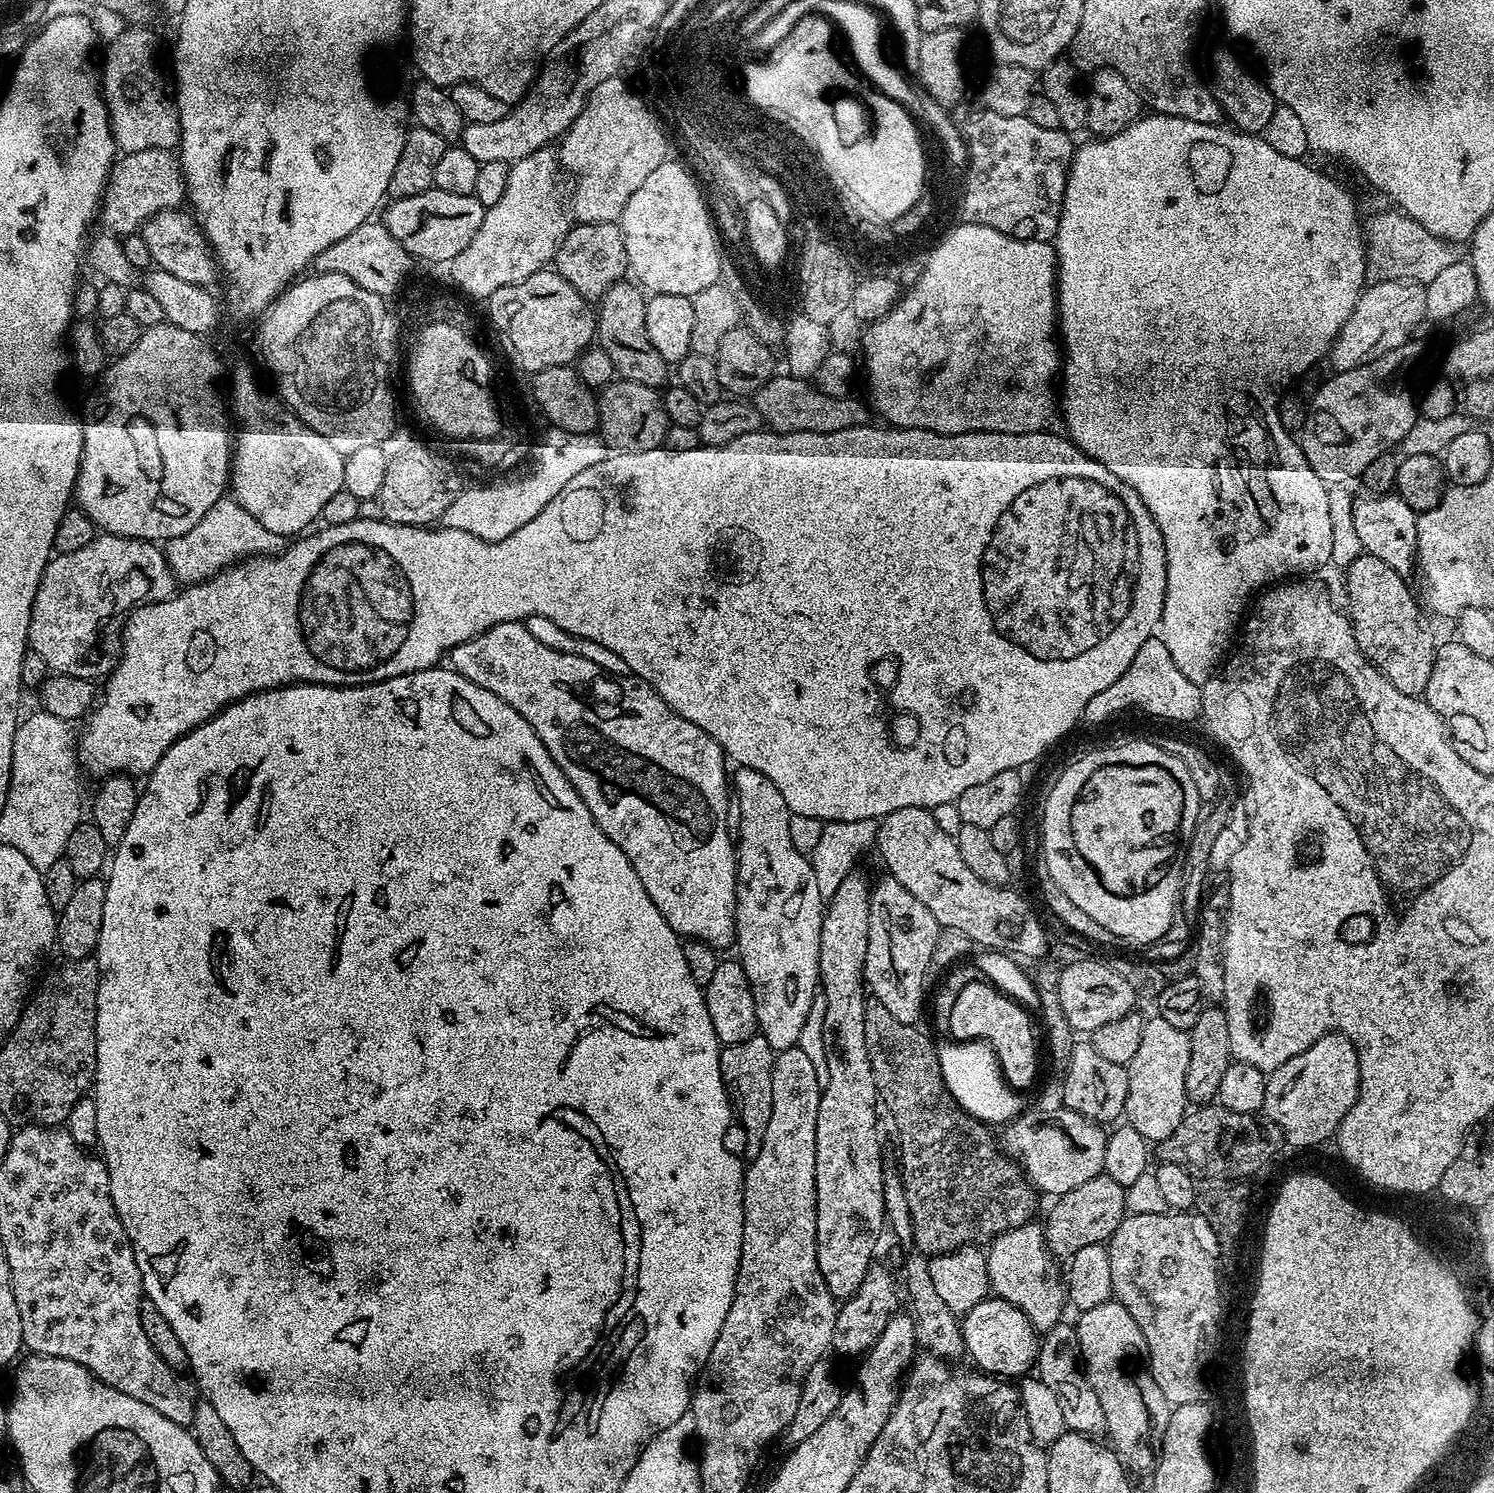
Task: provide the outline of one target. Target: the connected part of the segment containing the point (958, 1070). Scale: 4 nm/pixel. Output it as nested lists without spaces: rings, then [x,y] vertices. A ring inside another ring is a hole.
[[[957,1040],[940,1044],[936,1049],[942,1066],[942,1078],[950,1094],[974,1118],[989,1126],[1007,1125],[1025,1111],[1026,1105],[1019,1091],[1008,1085],[1000,1069],[994,1050],[982,1040]]]

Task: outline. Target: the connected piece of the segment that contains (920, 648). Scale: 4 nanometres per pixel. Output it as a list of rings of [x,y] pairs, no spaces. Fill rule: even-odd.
[[[872,427],[834,430],[830,434],[761,430],[742,434],[734,438],[734,442],[724,444],[721,448],[701,446],[694,450],[675,452],[661,446],[641,452],[616,452],[608,455],[602,462],[594,462],[594,466],[586,466],[582,474],[570,478],[570,482],[566,482],[566,490],[562,490],[562,494],[558,494],[554,502],[550,502],[541,510],[538,518],[532,518],[530,522],[526,522],[526,526],[522,526],[522,530],[514,530],[510,538],[501,540],[483,540],[474,534],[466,534],[466,530],[454,530],[443,526],[415,528],[409,524],[392,524],[383,518],[378,520],[361,518],[352,522],[330,524],[321,527],[321,532],[313,531],[311,534],[301,535],[293,539],[289,543],[293,544],[288,549],[285,547],[279,554],[255,555],[243,562],[234,563],[207,580],[181,587],[168,600],[141,603],[127,617],[129,620],[124,628],[124,649],[120,652],[120,661],[117,662],[116,669],[109,674],[108,681],[104,684],[104,692],[102,688],[102,695],[86,717],[88,729],[82,734],[80,732],[78,736],[79,763],[83,771],[85,768],[86,771],[93,772],[97,778],[113,774],[127,774],[133,778],[140,778],[152,772],[154,766],[158,766],[162,754],[171,744],[181,740],[188,732],[193,732],[198,725],[217,716],[229,704],[247,696],[253,696],[255,692],[265,692],[268,688],[283,688],[285,684],[332,684],[336,688],[352,688],[355,684],[377,684],[383,680],[398,678],[402,674],[437,667],[443,661],[440,659],[443,656],[445,659],[446,654],[451,653],[452,649],[457,648],[462,642],[480,636],[495,624],[511,620],[524,622],[530,615],[542,615],[550,618],[555,625],[574,636],[598,642],[599,645],[614,650],[614,653],[630,666],[631,675],[645,680],[672,707],[673,712],[686,718],[686,722],[694,722],[694,726],[706,730],[706,734],[710,734],[710,738],[714,738],[714,742],[718,742],[723,748],[725,757],[732,759],[733,756],[739,767],[758,770],[758,774],[766,774],[770,782],[778,786],[782,798],[786,798],[786,806],[793,817],[805,816],[808,820],[816,819],[820,820],[819,822],[879,821],[889,816],[894,810],[903,808],[931,810],[943,803],[955,801],[962,794],[962,790],[970,790],[970,786],[978,786],[978,782],[987,782],[988,779],[994,778],[994,774],[1002,774],[1002,770],[1011,768],[1020,770],[1023,769],[1023,764],[1034,763],[1051,744],[1058,743],[1076,723],[1081,723],[1086,702],[1090,702],[1094,694],[1102,694],[1106,686],[1114,686],[1114,682],[1118,682],[1118,678],[1126,674],[1126,666],[1134,662],[1134,654],[1138,654],[1138,646],[1142,646],[1142,642],[1149,640],[1160,626],[1166,594],[1164,539],[1150,510],[1146,510],[1142,498],[1138,498],[1138,494],[1134,494],[1134,490],[1126,486],[1126,482],[1110,474],[1110,470],[1106,470],[1102,462],[1087,456],[1077,444],[1068,439],[1067,435],[1055,436],[1052,430],[1045,430],[1030,434],[967,432],[957,436],[943,436],[937,432],[927,432],[917,428]]]

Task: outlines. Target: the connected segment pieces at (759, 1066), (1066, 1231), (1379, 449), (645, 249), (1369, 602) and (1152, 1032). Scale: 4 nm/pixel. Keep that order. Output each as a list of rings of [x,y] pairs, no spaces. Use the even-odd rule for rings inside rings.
[[[759,1034],[746,1038],[746,1042],[726,1044],[720,1049],[720,1073],[724,1089],[728,1092],[728,1103],[732,1105],[735,1119],[740,1120],[744,1127],[744,1152],[748,1160],[758,1158],[758,1150],[762,1150],[762,1138],[766,1134],[766,1126],[770,1126],[770,1110],[774,1106],[774,1062],[776,1053],[773,1052],[770,1042]]]
[[[1103,1174],[1090,1178],[1090,1182],[1082,1182],[1082,1186],[1074,1186],[1074,1190],[1055,1197],[1051,1203],[1048,1221],[1043,1221],[1042,1227],[1048,1250],[1056,1258],[1070,1258],[1078,1254],[1082,1246],[1104,1244],[1112,1237],[1114,1230],[1118,1230],[1126,1215],[1124,1187]]]
[[[1408,343],[1382,354],[1369,364],[1352,368],[1349,372],[1337,371],[1316,393],[1310,396],[1308,417],[1303,426],[1303,443],[1312,448],[1337,448],[1345,452],[1348,472],[1359,477],[1370,462],[1374,462],[1385,450],[1392,450],[1406,438],[1418,417],[1418,404],[1408,388],[1391,392],[1383,388],[1384,383],[1392,384],[1400,367],[1417,359],[1408,352]]]
[[[683,163],[658,166],[658,170],[634,190],[622,210],[618,223],[626,242],[628,267],[649,293],[691,297],[721,279],[722,259],[714,244],[718,233],[705,193],[695,186],[695,180],[696,176]]]
[[[1361,554],[1354,558],[1352,564],[1347,565],[1346,572],[1348,572],[1348,577],[1344,580],[1344,588],[1348,591],[1346,615],[1352,622],[1354,638],[1358,646],[1372,661],[1372,665],[1387,680],[1394,682],[1398,690],[1402,690],[1402,694],[1420,696],[1430,682],[1430,670],[1434,670],[1434,658],[1438,647],[1437,641],[1432,641],[1432,624],[1428,621],[1429,613],[1425,611],[1422,604],[1422,609],[1420,609],[1419,602],[1412,597],[1412,592],[1408,589],[1409,581],[1399,576],[1390,566],[1386,566],[1382,558]]]
[[[1159,1014],[1144,1021],[1142,1042],[1127,1065],[1128,1093],[1123,1119],[1149,1142],[1162,1141],[1174,1133],[1190,1108],[1186,1070],[1190,1067],[1188,1033],[1170,1026]],[[1189,1104],[1189,1105],[1188,1105]]]

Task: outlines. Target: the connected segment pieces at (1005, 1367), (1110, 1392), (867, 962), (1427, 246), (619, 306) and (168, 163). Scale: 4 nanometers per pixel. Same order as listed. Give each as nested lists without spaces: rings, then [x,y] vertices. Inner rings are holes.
[[[986,1298],[982,1302],[978,1302],[978,1306],[974,1306],[974,1310],[963,1313],[959,1323],[966,1356],[973,1360],[971,1363],[979,1371],[997,1378],[1013,1378],[1012,1376],[1020,1378],[1027,1373],[1024,1372],[1027,1368],[1029,1371],[1035,1365],[1036,1353],[1040,1351],[1038,1333],[1026,1318],[1026,1314],[1022,1314],[1022,1310],[1018,1310],[1018,1306],[999,1298]]]
[[[1113,1298],[1102,1302],[1102,1306],[1094,1306],[1094,1310],[1079,1313],[1075,1325],[1084,1374],[1094,1394],[1098,1394],[1102,1414],[1106,1414],[1106,1436],[1112,1451],[1129,1473],[1151,1473],[1158,1463],[1161,1441],[1158,1434],[1168,1425],[1173,1405],[1168,1403],[1166,1394],[1158,1390],[1158,1382],[1154,1382],[1148,1367],[1146,1338],[1142,1338],[1138,1322],[1130,1318],[1126,1306]]]
[[[887,874],[871,885],[870,930],[864,959],[864,982],[875,1003],[886,1006],[890,1014],[903,1024],[916,1024],[920,1011],[925,1011],[924,979],[930,976],[930,958],[934,942],[938,942],[940,923],[898,882]]]
[[[1391,211],[1380,212],[1377,216],[1370,217],[1369,220],[1367,217],[1362,226],[1369,281],[1416,280],[1419,284],[1428,285],[1446,266],[1462,260],[1459,247],[1430,234],[1426,226],[1422,226],[1405,212]]]
[[[628,280],[615,283],[600,297],[596,308],[594,328],[599,347],[606,350],[606,354],[613,363],[616,376],[619,379],[636,382],[639,385],[661,389],[667,381],[668,362],[664,360],[646,334],[645,306],[647,297],[635,284]]]
[[[151,148],[129,152],[121,155],[112,165],[98,220],[108,227],[105,229],[109,233],[123,238],[139,233],[144,223],[154,214],[167,208],[180,208],[185,200],[186,189],[180,161],[169,149]]]

